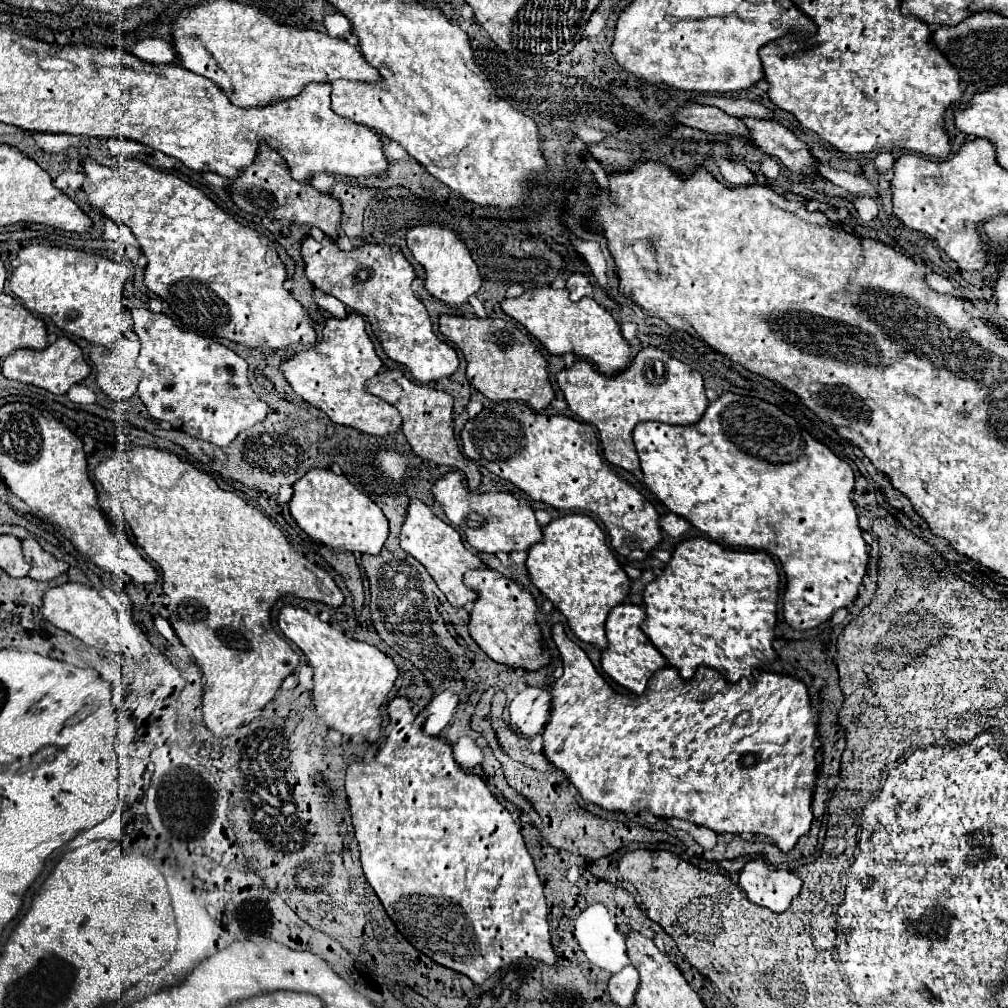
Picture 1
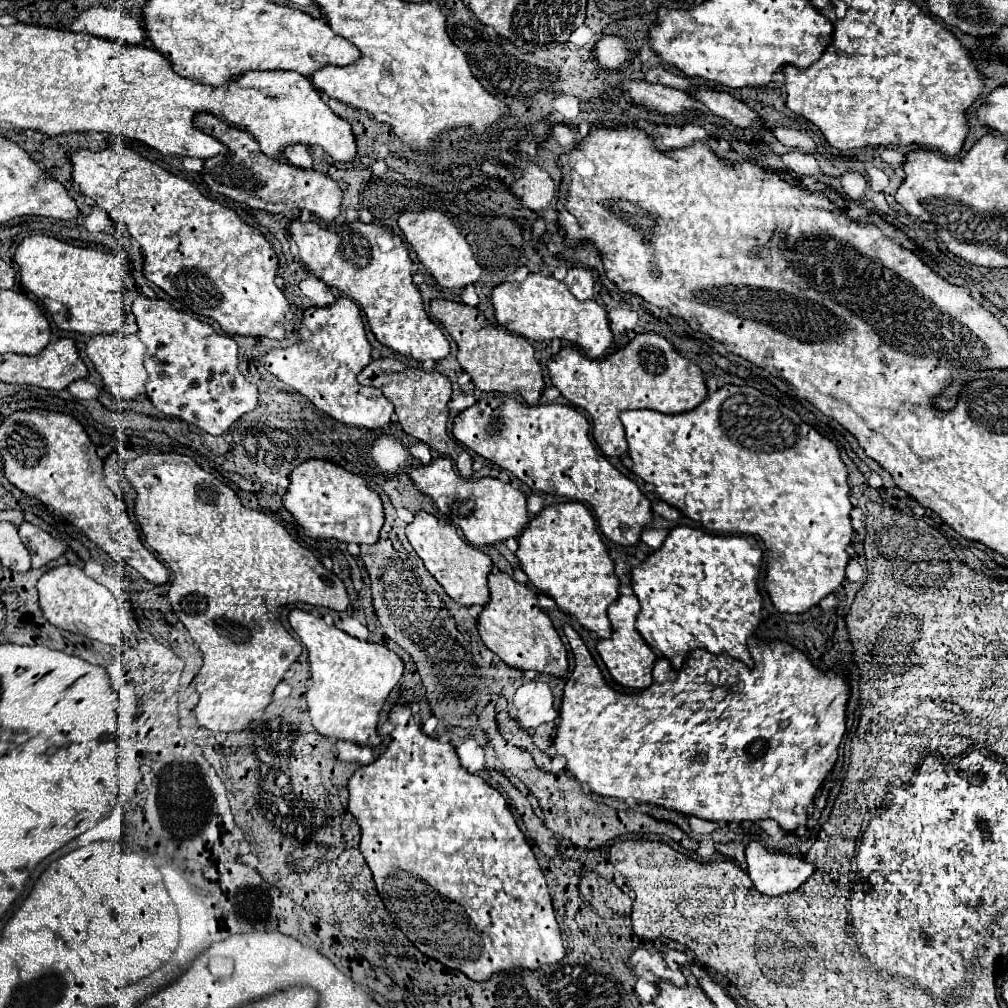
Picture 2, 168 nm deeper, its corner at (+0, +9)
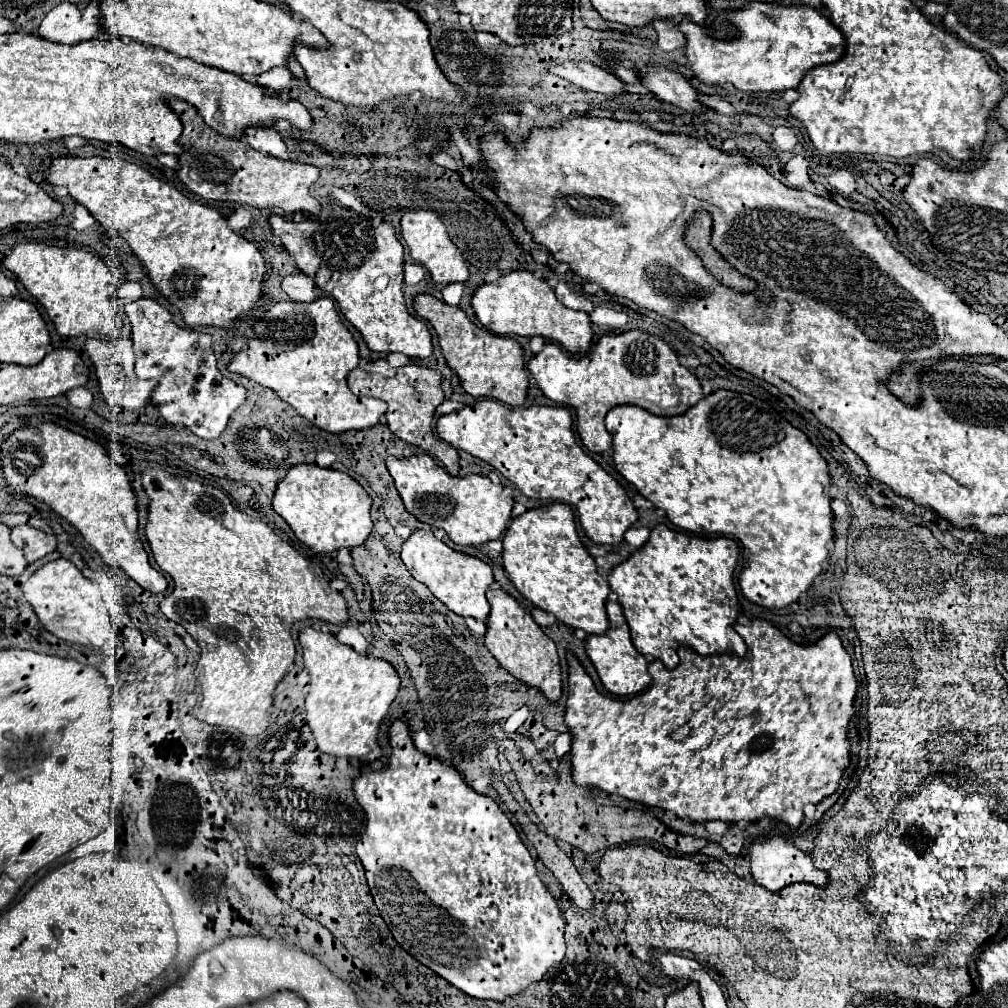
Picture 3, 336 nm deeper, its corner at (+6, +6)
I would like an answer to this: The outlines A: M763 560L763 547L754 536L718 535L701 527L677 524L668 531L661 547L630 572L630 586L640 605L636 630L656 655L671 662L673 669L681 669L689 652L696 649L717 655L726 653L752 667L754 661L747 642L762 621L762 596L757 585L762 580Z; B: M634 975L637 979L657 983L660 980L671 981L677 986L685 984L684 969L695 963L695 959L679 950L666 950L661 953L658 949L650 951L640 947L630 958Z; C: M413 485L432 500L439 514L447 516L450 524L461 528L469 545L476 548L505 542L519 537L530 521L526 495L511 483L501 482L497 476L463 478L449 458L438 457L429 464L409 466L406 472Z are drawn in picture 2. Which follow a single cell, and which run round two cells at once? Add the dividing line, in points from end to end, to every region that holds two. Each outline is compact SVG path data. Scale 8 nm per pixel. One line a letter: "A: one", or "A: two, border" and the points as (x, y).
A: one
B: one
C: one

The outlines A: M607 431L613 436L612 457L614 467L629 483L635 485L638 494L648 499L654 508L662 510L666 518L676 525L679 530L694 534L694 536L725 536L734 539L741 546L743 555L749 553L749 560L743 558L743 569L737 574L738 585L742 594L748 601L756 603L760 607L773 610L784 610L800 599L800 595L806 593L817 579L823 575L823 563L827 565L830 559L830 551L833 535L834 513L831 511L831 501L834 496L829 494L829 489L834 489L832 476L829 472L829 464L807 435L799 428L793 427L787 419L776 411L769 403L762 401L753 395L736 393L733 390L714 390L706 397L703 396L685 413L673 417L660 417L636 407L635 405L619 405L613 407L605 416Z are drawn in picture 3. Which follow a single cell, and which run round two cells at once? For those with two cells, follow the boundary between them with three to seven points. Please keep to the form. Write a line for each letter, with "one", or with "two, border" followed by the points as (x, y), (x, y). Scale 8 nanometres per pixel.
A: one

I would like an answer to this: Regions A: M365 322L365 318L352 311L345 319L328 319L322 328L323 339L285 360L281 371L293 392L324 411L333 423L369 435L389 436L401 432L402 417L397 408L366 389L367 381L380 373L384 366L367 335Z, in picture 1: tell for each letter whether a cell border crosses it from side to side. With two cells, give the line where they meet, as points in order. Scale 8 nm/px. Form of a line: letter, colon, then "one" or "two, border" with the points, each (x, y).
A: one

